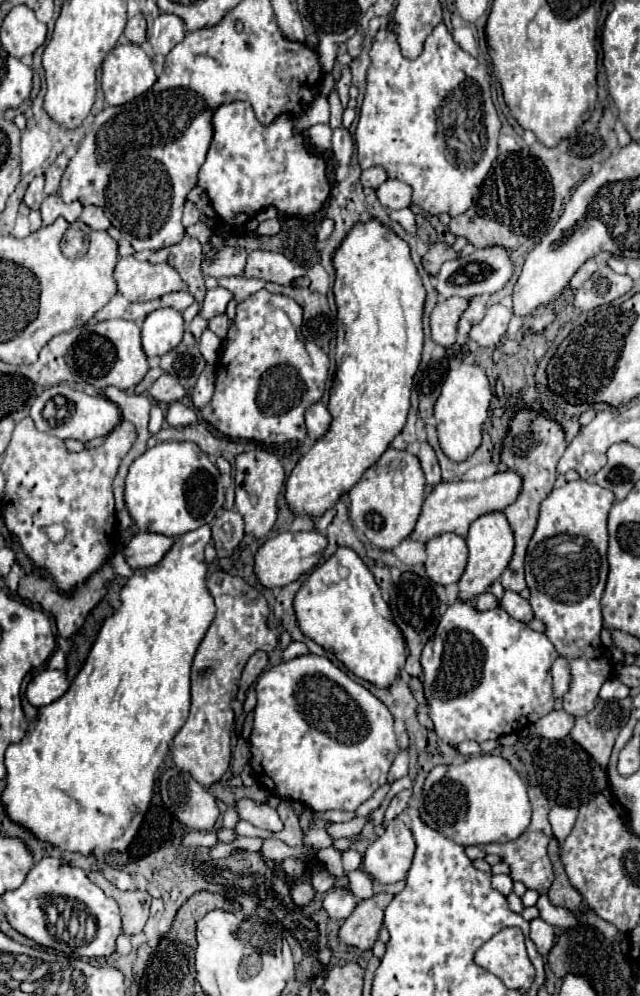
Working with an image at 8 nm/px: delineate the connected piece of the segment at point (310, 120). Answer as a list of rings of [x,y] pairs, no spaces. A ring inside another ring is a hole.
[[[319,96],[313,102],[313,106],[307,112],[307,118],[295,120],[295,130],[303,132],[303,130],[307,130],[307,128],[311,128],[313,124],[319,124],[319,122],[329,122],[329,104],[327,104],[325,96]]]

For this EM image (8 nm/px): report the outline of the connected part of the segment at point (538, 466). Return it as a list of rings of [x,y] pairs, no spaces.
[[[533,410],[517,412],[515,418],[511,420],[511,424],[509,424],[509,434],[507,434],[507,440],[503,444],[501,460],[503,460],[503,464],[507,464],[507,468],[521,474],[523,488],[521,488],[521,494],[519,494],[517,502],[511,504],[505,510],[509,526],[515,534],[515,554],[513,554],[507,570],[499,578],[499,582],[503,584],[505,590],[521,592],[525,588],[525,576],[523,576],[525,550],[527,550],[527,544],[529,544],[533,532],[535,532],[539,506],[549,496],[549,492],[555,488],[555,482],[557,482],[555,466],[557,466],[559,458],[563,456],[565,448],[567,448],[567,442],[565,442],[565,434],[563,434],[561,426],[557,422],[533,412]]]

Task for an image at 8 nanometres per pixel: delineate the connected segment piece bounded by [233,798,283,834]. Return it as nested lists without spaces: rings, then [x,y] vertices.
[[[245,798],[245,800],[239,800],[233,808],[239,812],[241,820],[247,820],[257,828],[263,828],[263,830],[273,832],[273,834],[283,830],[283,822],[281,822],[277,810],[273,810],[267,804],[257,804],[257,802]]]

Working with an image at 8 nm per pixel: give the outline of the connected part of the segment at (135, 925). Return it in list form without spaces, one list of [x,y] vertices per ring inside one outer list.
[[[91,872],[89,880],[93,880],[93,884],[97,884],[109,898],[117,900],[117,904],[121,908],[121,916],[123,916],[123,932],[139,934],[149,918],[149,904],[151,904],[149,892],[145,892],[145,890],[123,892],[117,886],[113,886],[111,882],[107,882],[101,872]]]

